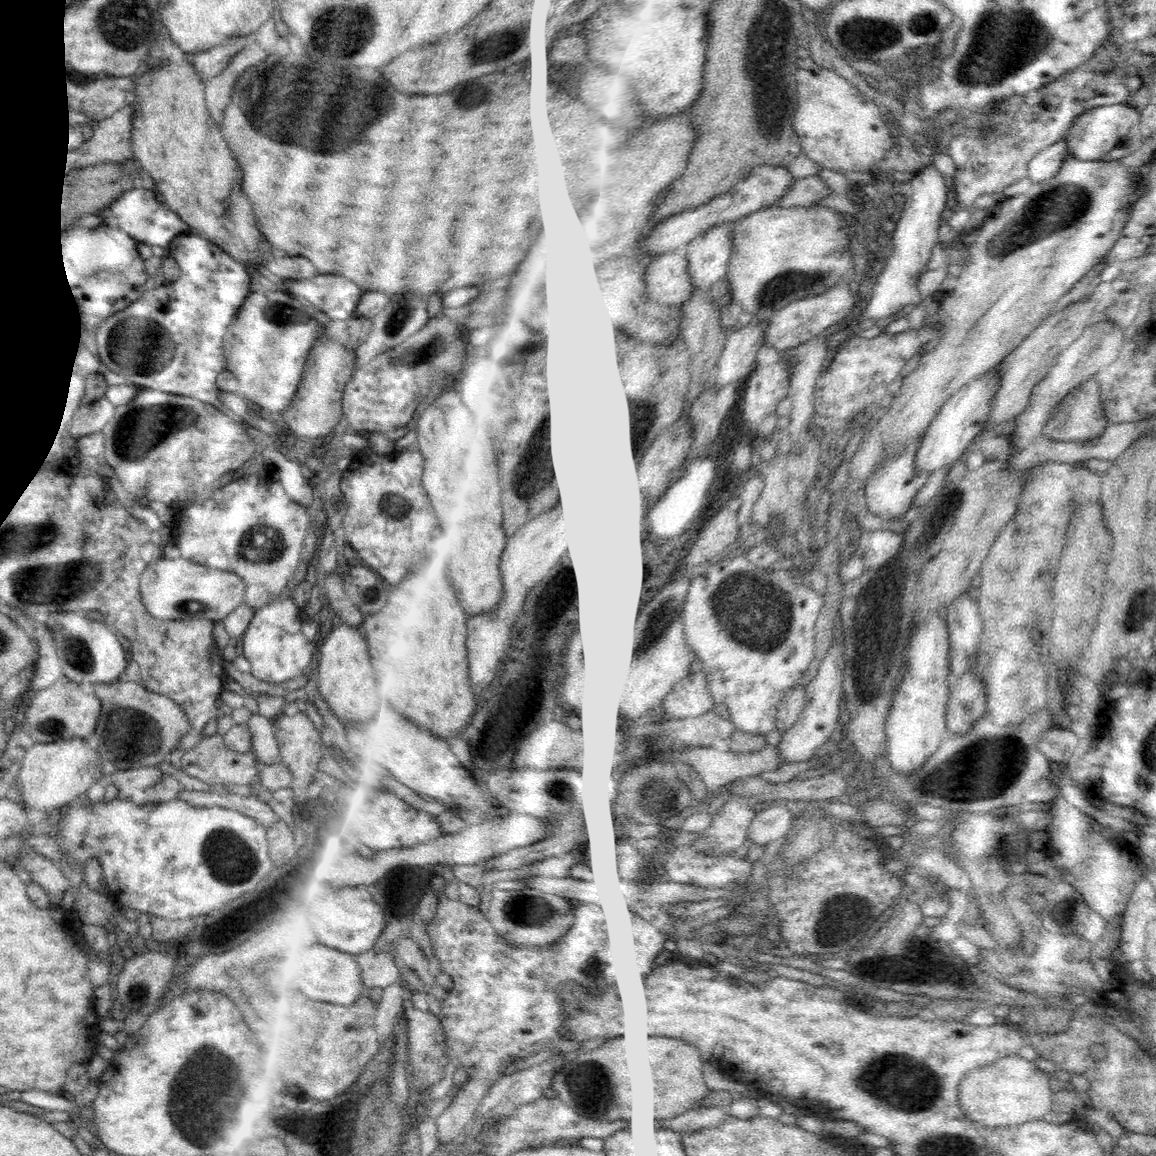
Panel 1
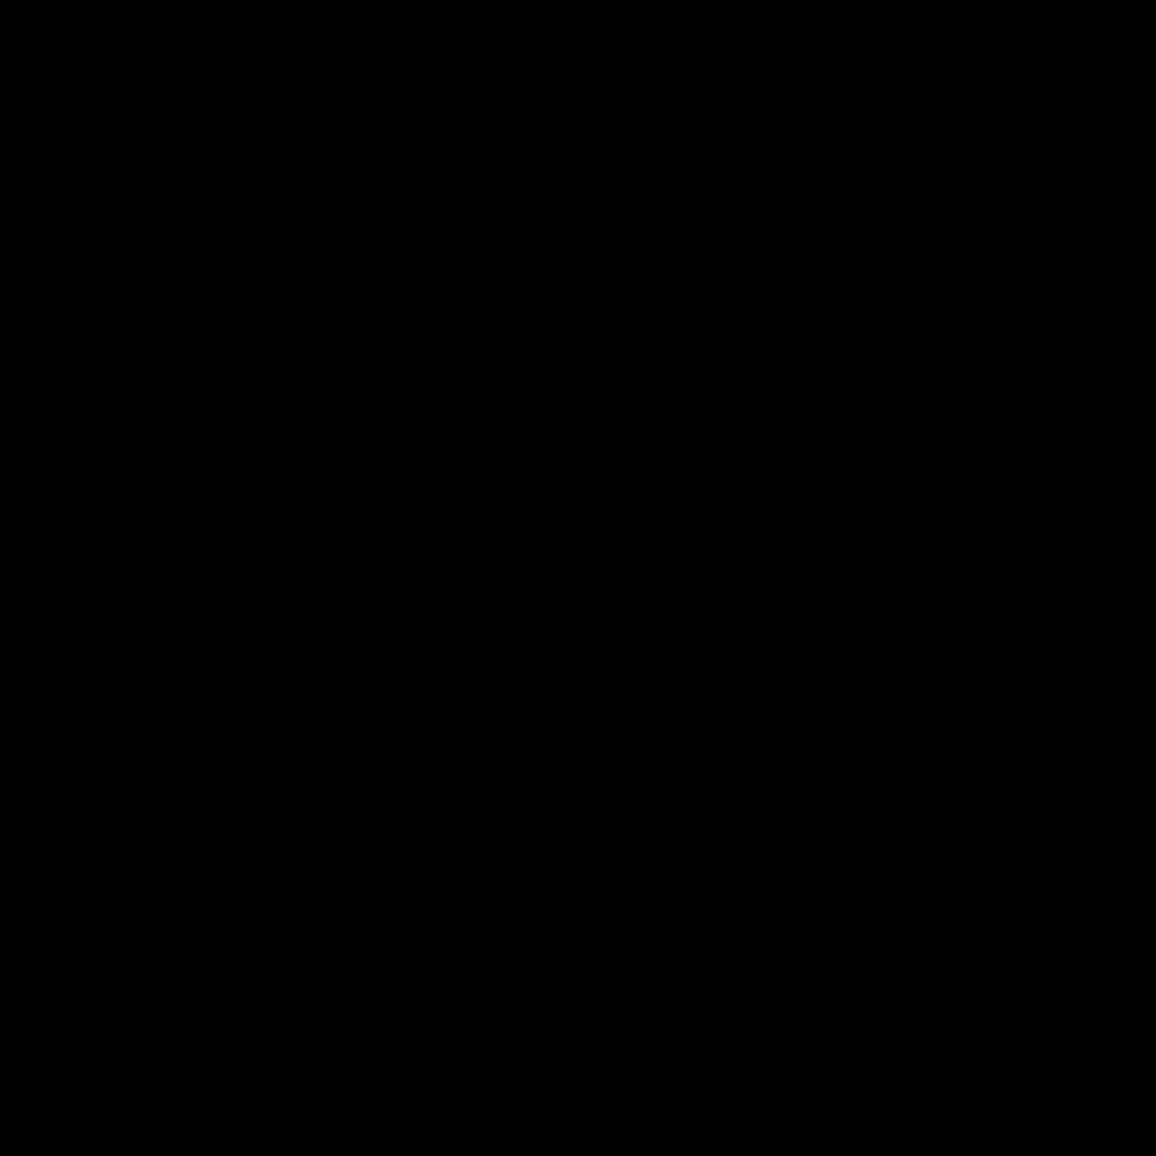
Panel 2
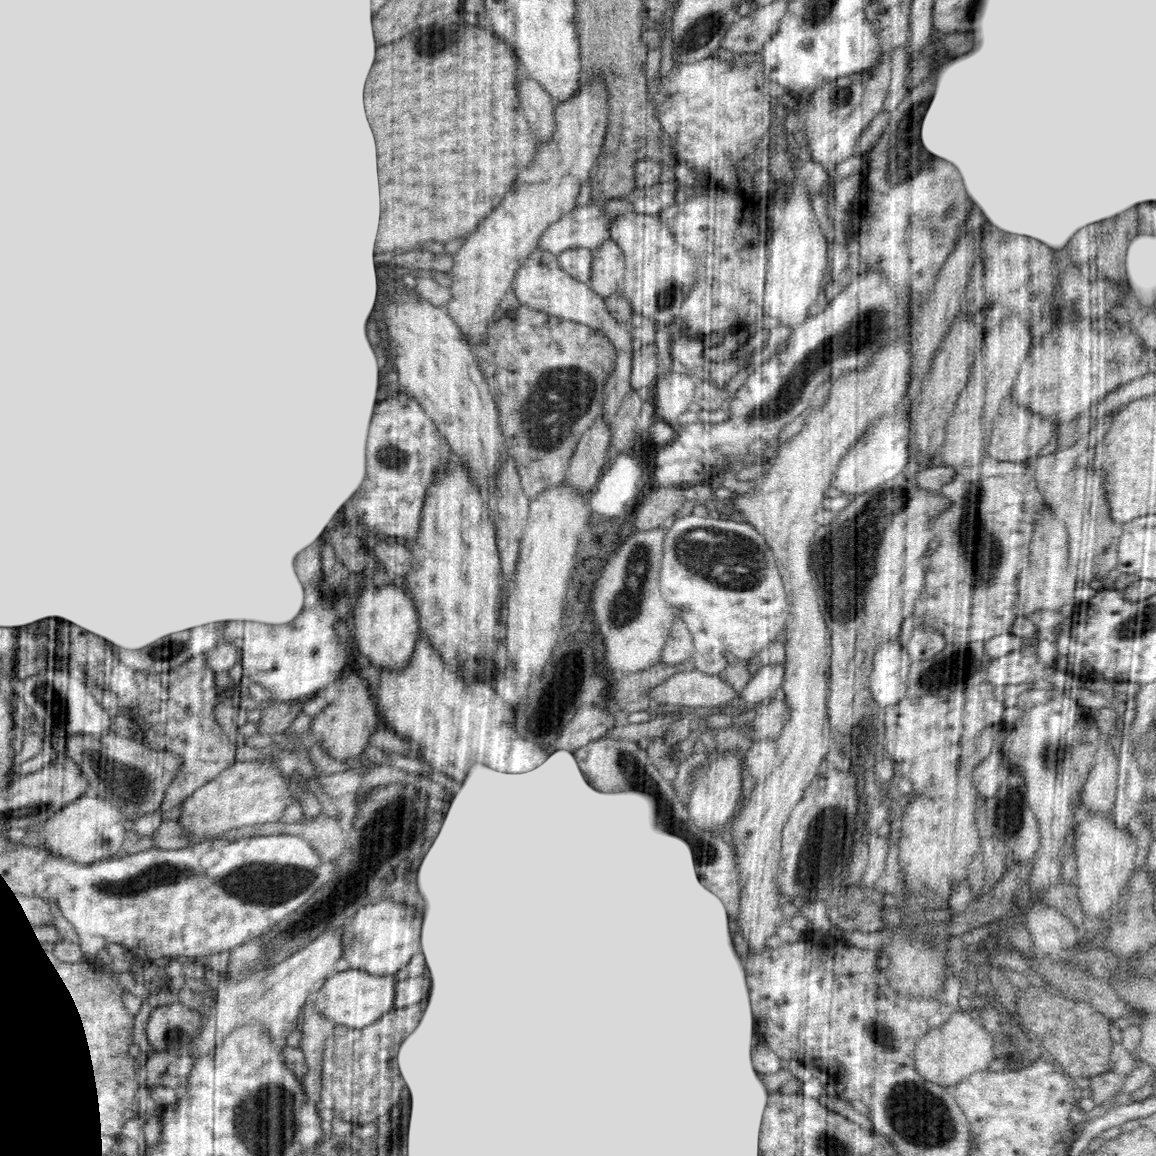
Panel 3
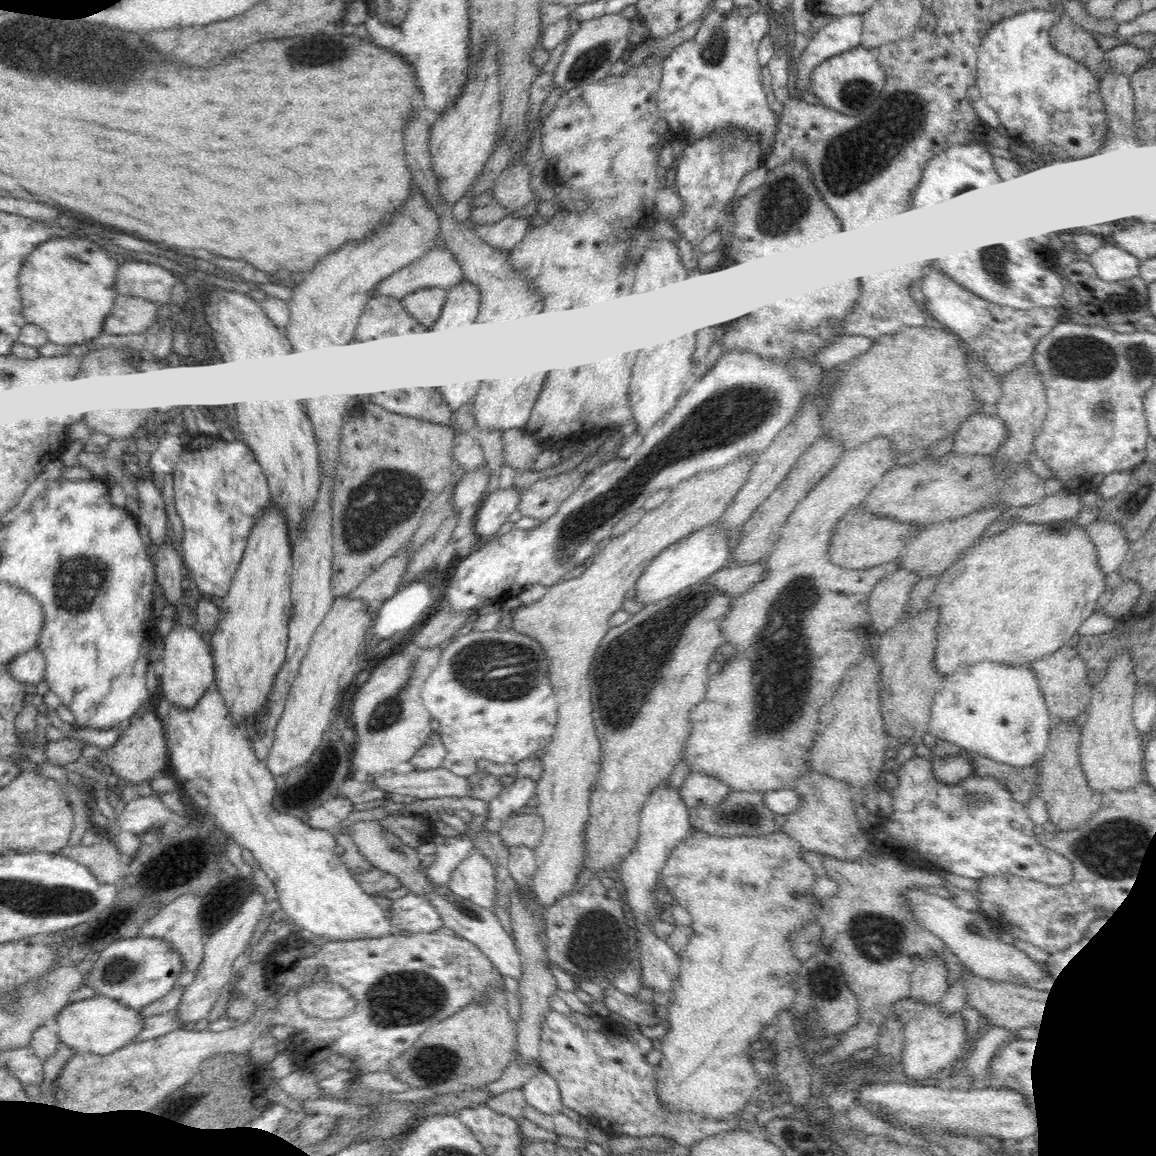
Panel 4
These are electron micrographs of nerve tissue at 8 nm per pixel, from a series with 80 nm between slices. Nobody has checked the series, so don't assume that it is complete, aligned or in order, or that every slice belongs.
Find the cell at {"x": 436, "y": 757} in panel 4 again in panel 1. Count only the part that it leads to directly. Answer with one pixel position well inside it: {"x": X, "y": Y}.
{"x": 690, "y": 698}

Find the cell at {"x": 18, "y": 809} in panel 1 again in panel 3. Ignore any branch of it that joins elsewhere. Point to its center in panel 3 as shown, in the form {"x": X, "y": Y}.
{"x": 30, "y": 909}

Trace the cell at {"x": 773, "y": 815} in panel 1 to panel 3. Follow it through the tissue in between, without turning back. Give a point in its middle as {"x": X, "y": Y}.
{"x": 761, "y": 757}

